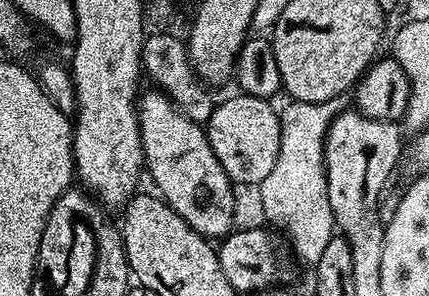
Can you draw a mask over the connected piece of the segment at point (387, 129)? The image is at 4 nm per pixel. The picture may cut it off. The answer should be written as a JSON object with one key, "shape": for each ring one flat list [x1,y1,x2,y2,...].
{"shape":[[349,109,343,115,333,116,333,123,326,134,325,165,329,179,332,219,335,224,346,223,358,239,358,231,370,231,370,227,384,227,383,220,366,203,374,203,382,191,382,179,398,161,402,137,398,127,386,119,369,119]]}

